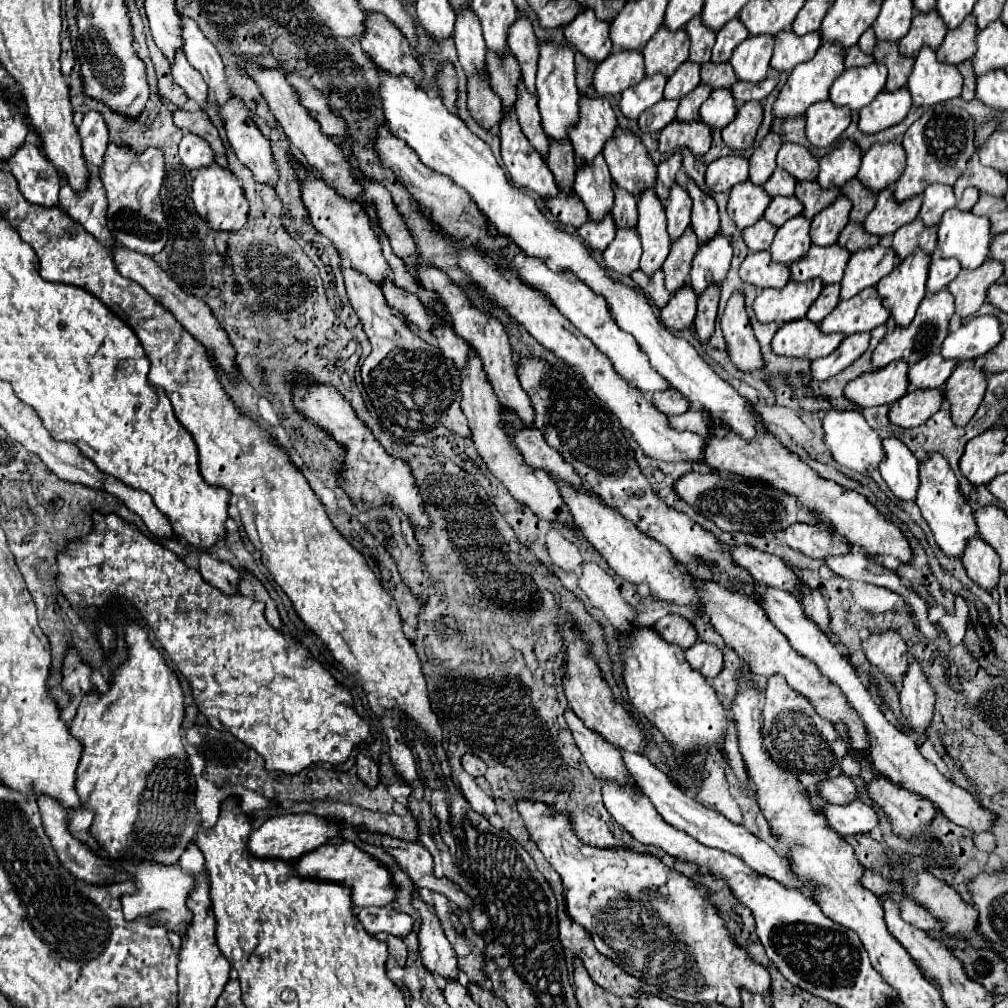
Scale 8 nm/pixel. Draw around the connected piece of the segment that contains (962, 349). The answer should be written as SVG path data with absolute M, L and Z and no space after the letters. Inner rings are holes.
M978 316L962 324L954 334L948 334L940 354L946 360L966 362L990 352L1002 338L1000 322L994 316Z

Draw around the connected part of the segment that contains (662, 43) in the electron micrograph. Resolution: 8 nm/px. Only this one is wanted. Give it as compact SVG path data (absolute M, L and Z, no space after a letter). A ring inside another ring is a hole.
M662 26L642 50L646 76L662 74L670 78L678 70L678 66L688 60L688 48L690 44L684 30L672 36L672 32L664 32L664 26Z

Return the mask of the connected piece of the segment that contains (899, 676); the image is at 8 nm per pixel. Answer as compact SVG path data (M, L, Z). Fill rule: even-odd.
M896 632L870 634L862 642L862 648L870 664L894 686L904 680L908 670L908 648Z

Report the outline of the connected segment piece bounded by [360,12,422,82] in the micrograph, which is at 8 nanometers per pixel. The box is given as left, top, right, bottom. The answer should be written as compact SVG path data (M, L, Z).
M380 12L366 14L360 44L374 64L388 68L394 76L404 72L406 76L414 76L416 82L422 78L422 68L414 56L414 48L408 44L404 34L400 34L400 30Z

